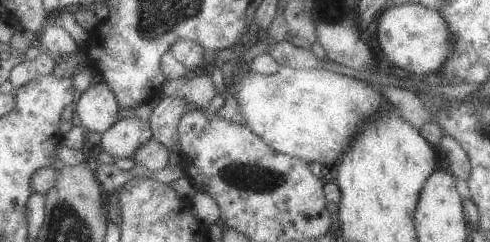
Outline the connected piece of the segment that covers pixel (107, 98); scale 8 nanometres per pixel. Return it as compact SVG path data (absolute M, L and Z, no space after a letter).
M99 81L83 90L76 97L75 121L87 131L103 133L118 120L117 100L108 85Z

